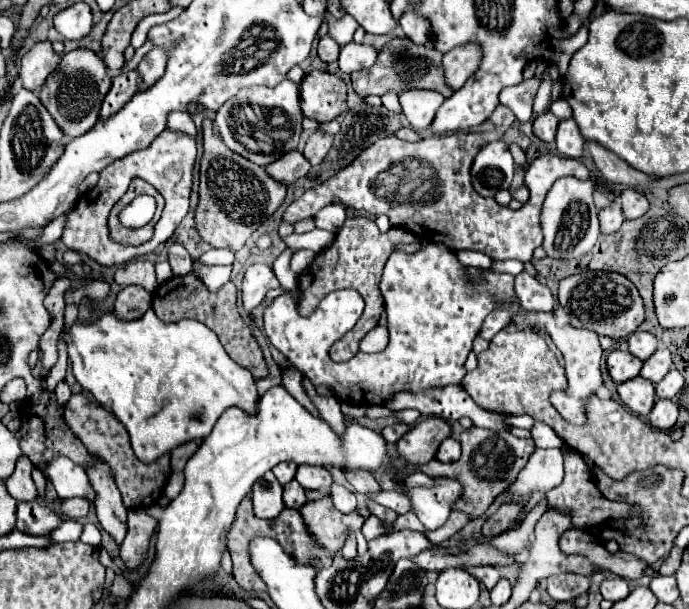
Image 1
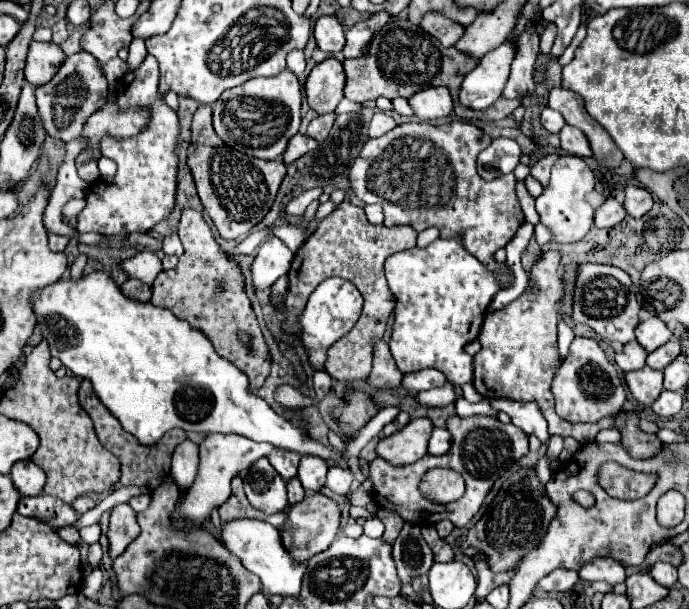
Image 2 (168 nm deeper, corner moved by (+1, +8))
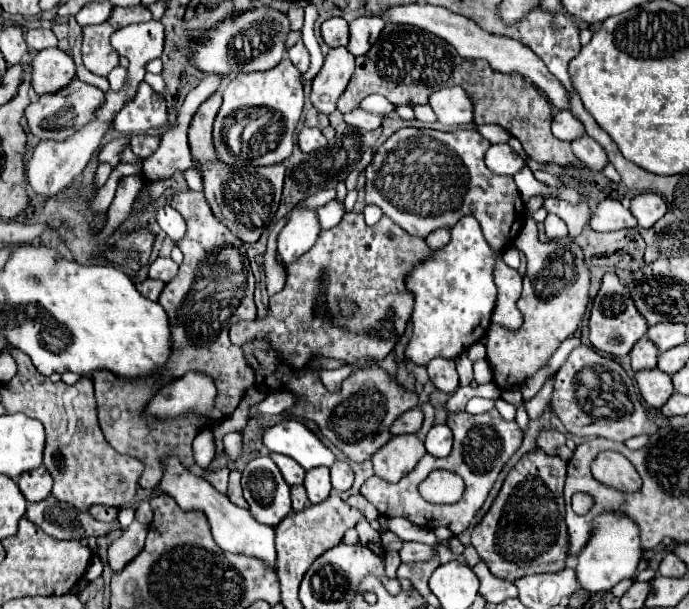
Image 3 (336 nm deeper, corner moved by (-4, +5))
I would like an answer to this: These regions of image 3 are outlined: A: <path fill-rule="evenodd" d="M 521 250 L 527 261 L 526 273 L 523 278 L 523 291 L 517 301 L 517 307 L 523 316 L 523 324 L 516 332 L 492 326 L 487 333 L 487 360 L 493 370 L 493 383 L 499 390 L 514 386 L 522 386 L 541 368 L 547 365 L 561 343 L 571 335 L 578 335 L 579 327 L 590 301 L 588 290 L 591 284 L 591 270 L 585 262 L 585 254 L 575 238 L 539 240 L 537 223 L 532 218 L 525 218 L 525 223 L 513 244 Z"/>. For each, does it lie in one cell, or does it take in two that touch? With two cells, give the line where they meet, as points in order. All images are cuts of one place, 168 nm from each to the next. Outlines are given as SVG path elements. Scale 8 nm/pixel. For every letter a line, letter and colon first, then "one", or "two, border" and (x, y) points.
A: one

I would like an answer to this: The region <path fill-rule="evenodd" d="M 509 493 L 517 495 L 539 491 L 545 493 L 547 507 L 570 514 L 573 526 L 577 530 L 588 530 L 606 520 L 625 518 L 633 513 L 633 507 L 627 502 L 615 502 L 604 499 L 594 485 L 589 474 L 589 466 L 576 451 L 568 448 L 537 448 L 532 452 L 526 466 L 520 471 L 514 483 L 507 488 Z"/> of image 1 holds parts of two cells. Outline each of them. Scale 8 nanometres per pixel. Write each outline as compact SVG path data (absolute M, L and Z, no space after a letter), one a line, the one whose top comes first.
M536 447L507 491L517 495L532 495L535 491L546 493L561 484L564 479L563 465L562 448Z
M562 448L562 453L564 456L564 479L560 485L545 493L548 509L555 508L570 514L573 526L577 530L588 530L589 527L594 527L606 520L625 518L633 513L633 507L627 502L610 501L600 495L600 491L594 485L592 475L589 474L589 466L585 464L579 453L568 448Z

